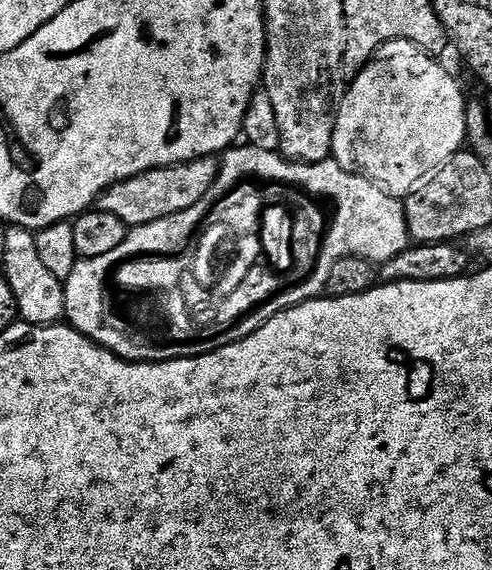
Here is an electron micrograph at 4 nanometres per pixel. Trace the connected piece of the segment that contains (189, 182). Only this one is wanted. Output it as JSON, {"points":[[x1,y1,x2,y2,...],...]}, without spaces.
{"points":[[212,156,185,161,179,165,149,169,140,175,129,177,127,181,118,181,106,190,100,198,100,207,116,215,116,219,120,219,128,227,147,225,154,223,156,219,168,219,168,215,176,215,188,211,188,207,196,207,196,203,216,183,219,164,219,158]]}

